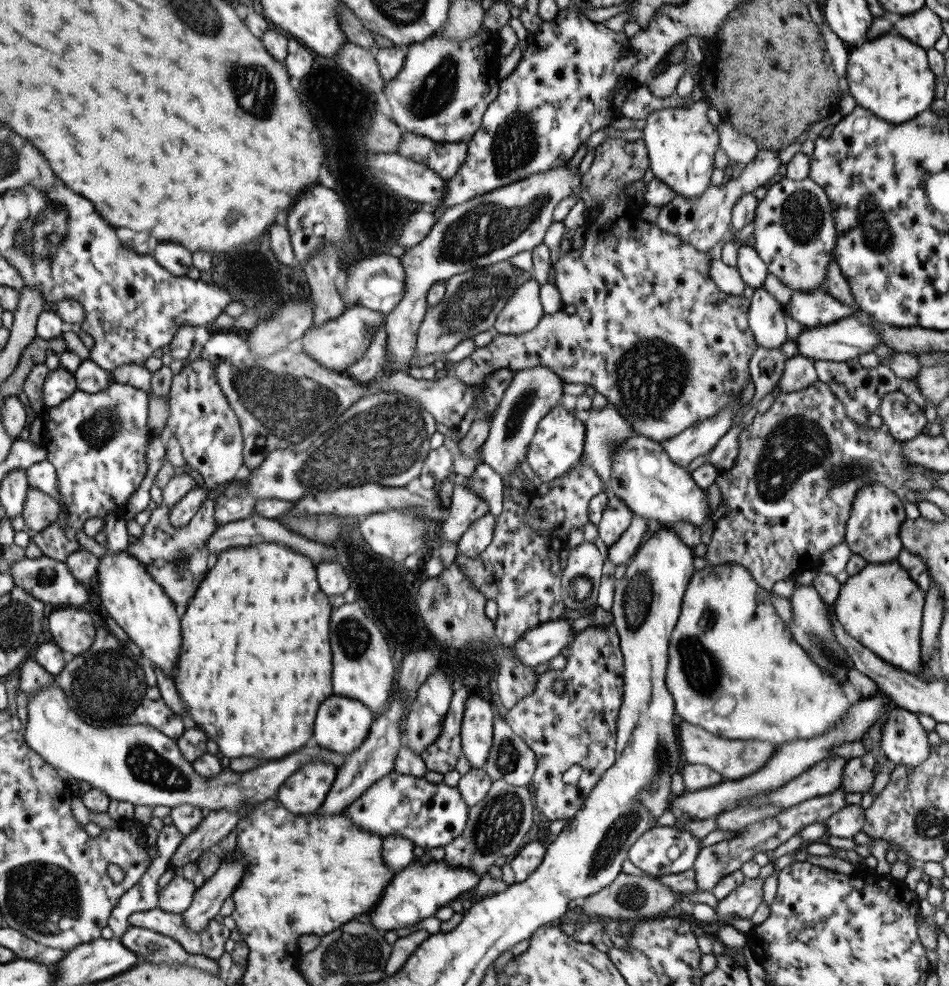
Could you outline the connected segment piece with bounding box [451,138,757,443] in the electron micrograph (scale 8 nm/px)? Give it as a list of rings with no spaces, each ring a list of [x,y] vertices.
[[[606,138],[594,148],[594,156],[590,168],[581,175],[581,200],[584,206],[592,206],[596,204],[596,213],[590,221],[581,226],[581,236],[583,236],[583,245],[577,249],[570,249],[552,265],[554,272],[554,287],[559,293],[563,306],[573,304],[575,312],[566,314],[561,311],[553,314],[543,314],[538,320],[538,324],[529,332],[523,335],[499,335],[494,334],[493,339],[485,345],[485,347],[475,347],[468,358],[463,358],[453,364],[451,372],[454,377],[462,382],[465,386],[477,384],[486,375],[500,368],[509,369],[511,371],[528,369],[534,366],[549,367],[559,378],[565,383],[589,384],[593,386],[595,392],[602,394],[609,405],[619,412],[620,416],[627,420],[632,429],[641,436],[649,437],[655,442],[663,442],[663,440],[678,435],[685,428],[690,427],[695,422],[715,416],[724,406],[733,398],[739,396],[741,387],[750,374],[748,373],[748,360],[752,352],[757,348],[755,339],[751,330],[749,330],[747,322],[748,299],[743,295],[727,295],[719,291],[713,280],[709,277],[709,261],[715,256],[714,252],[699,252],[690,244],[685,244],[679,240],[677,236],[669,234],[659,227],[653,228],[653,224],[642,221],[638,214],[638,208],[632,207],[630,202],[625,199],[625,187],[639,180],[643,176],[643,172],[647,170],[649,161],[646,147],[642,139],[636,141],[625,141],[613,138]]]

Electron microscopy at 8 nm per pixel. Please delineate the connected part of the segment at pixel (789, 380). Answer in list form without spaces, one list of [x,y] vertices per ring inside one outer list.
[[[800,354],[793,355],[784,362],[783,372],[767,396],[802,390],[817,379],[814,361]]]

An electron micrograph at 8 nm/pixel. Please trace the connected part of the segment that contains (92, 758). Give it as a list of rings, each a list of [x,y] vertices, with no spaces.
[[[42,686],[26,700],[27,723],[24,741],[47,764],[71,781],[87,782],[104,792],[110,800],[123,800],[135,806],[165,806],[170,809],[183,804],[209,812],[239,809],[241,805],[257,805],[275,797],[289,775],[309,761],[323,761],[339,768],[343,755],[320,746],[301,747],[280,759],[268,760],[243,772],[219,771],[210,779],[197,774],[179,752],[175,741],[159,729],[145,724],[120,723],[109,727],[87,724],[66,703],[62,688]]]

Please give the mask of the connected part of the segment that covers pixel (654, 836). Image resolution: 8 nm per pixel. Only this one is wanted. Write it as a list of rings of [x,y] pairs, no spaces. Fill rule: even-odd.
[[[655,826],[636,838],[626,851],[626,858],[635,868],[651,877],[679,874],[692,868],[695,857],[700,851],[699,842],[700,838],[695,838],[685,829],[678,830],[675,826]]]

